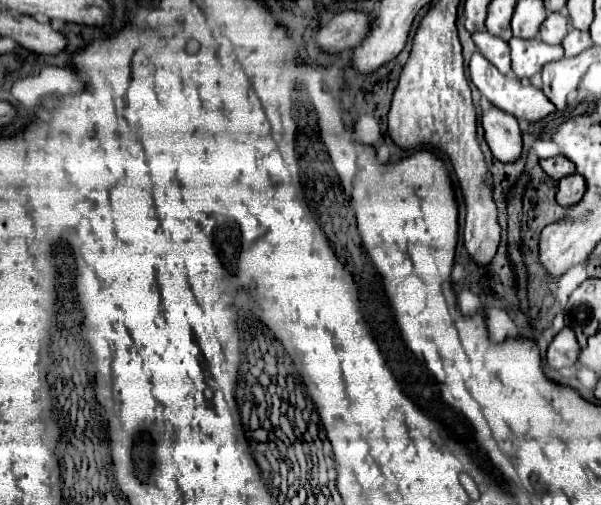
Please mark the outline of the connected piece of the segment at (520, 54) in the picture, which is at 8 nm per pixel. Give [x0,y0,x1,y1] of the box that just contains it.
[508,38,564,80]

